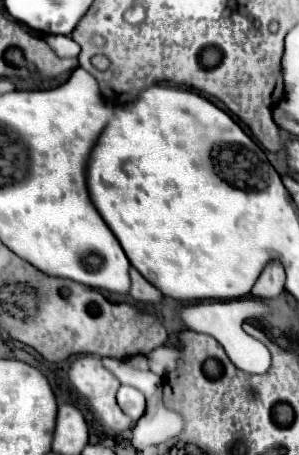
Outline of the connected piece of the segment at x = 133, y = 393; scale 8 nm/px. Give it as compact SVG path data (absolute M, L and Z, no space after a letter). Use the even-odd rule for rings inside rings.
M121 385L117 391L117 403L123 409L123 413L129 415L133 421L137 421L145 413L145 397L135 387Z

